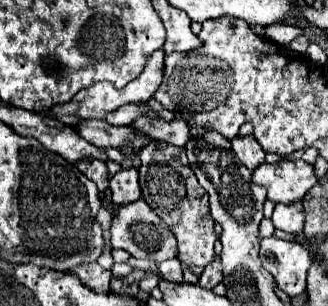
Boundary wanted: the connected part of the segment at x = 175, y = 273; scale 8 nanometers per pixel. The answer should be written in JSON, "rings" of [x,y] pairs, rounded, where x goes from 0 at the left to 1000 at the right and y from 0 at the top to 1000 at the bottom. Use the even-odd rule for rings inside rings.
{"rings":[[[515,846],[515,853],[485,859],[485,886],[503,899],[497,912],[509,912],[509,918],[527,918],[527,925],[552,925],[558,918],[558,905],[552,905],[558,879],[552,879],[540,846]]]}

